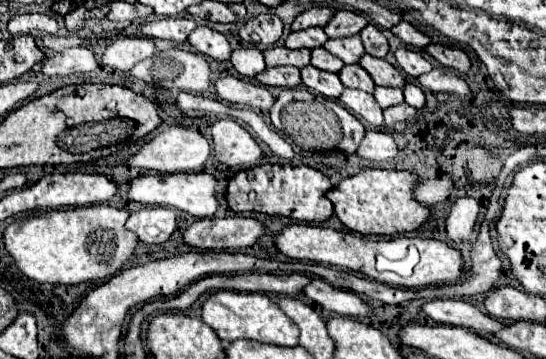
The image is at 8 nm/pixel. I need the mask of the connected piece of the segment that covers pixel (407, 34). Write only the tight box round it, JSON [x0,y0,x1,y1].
[391,20,431,50]

